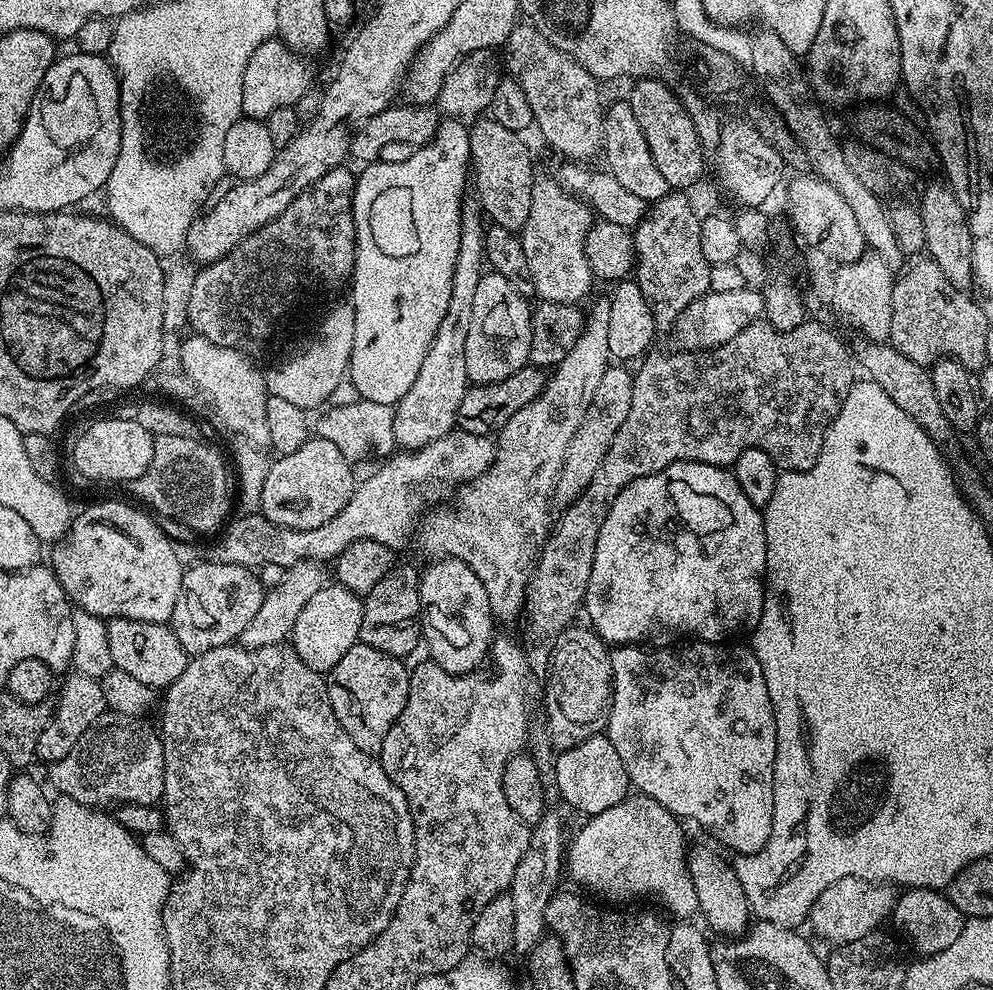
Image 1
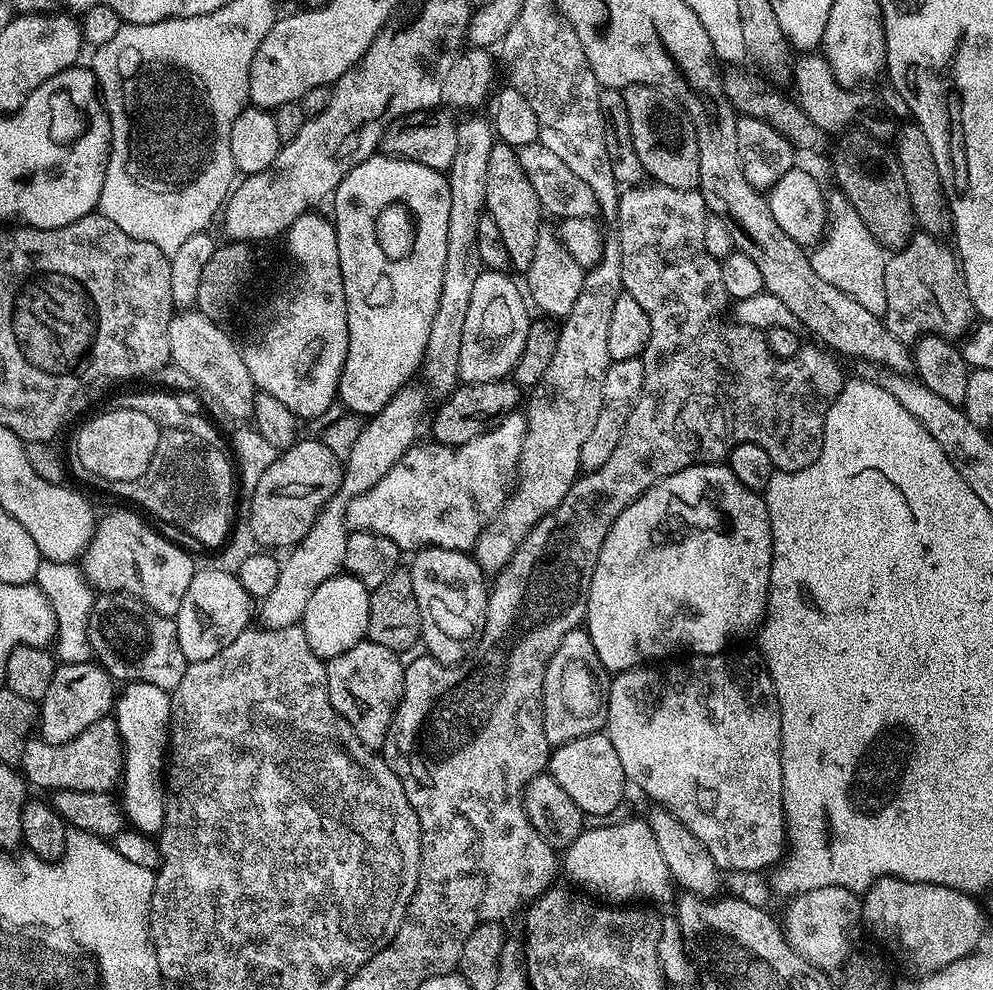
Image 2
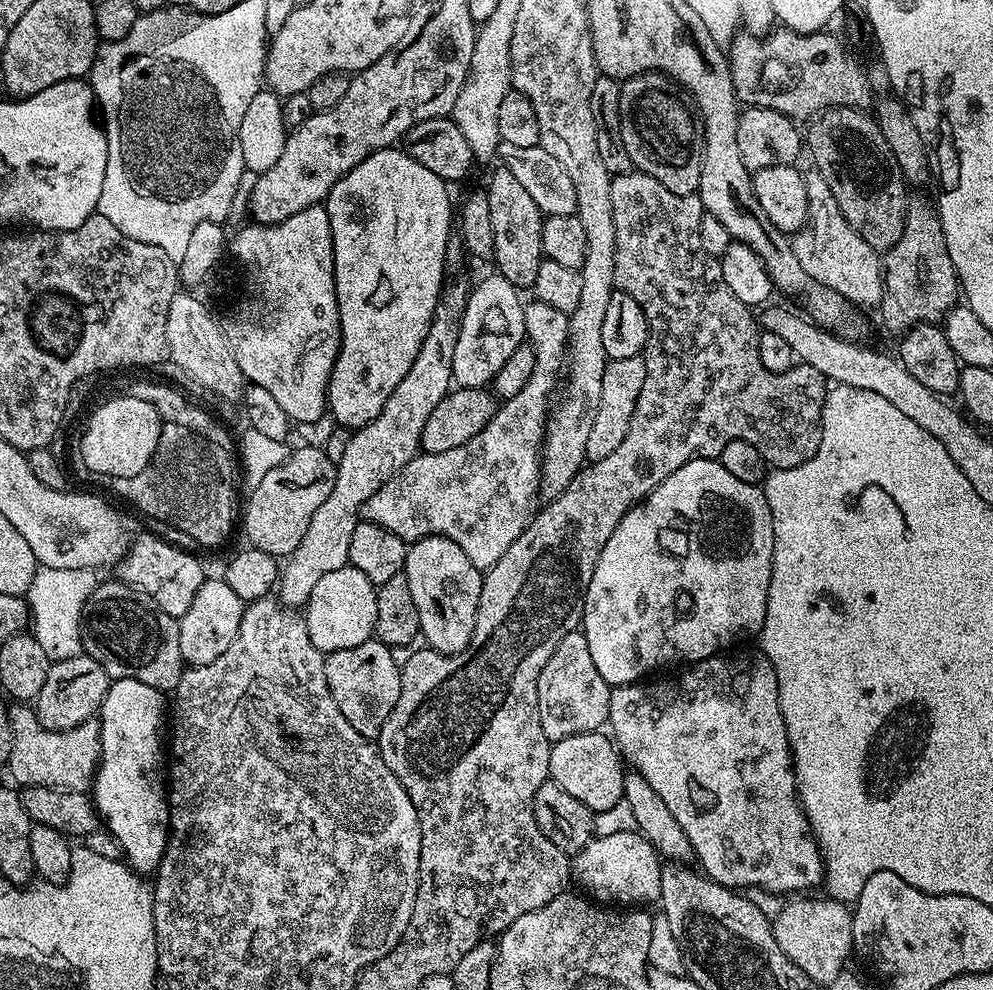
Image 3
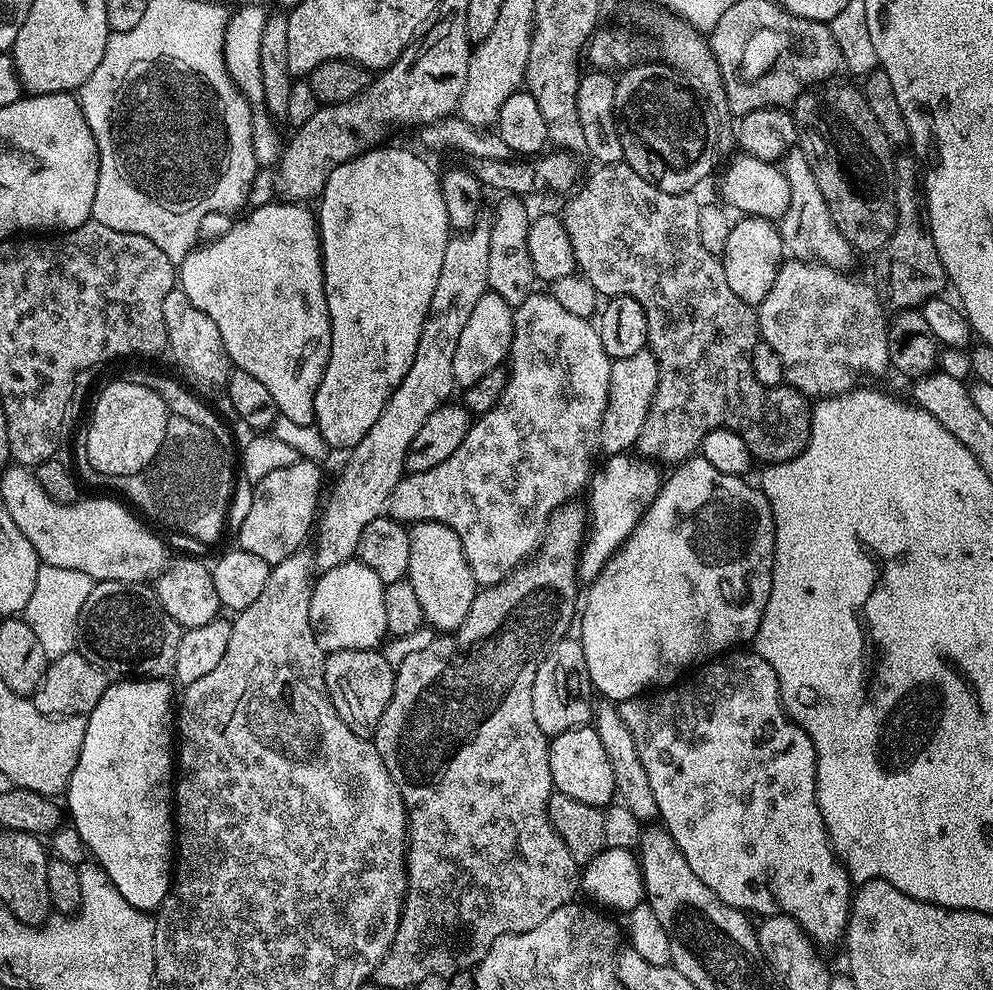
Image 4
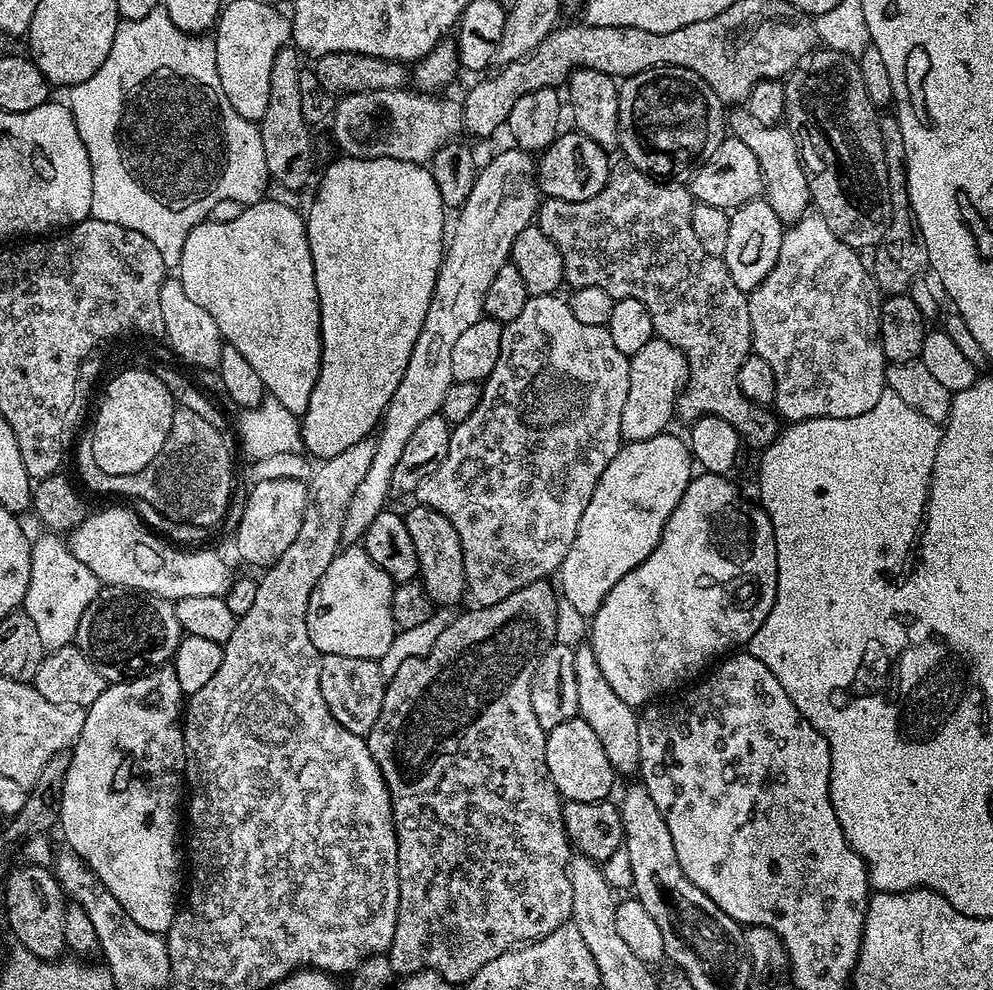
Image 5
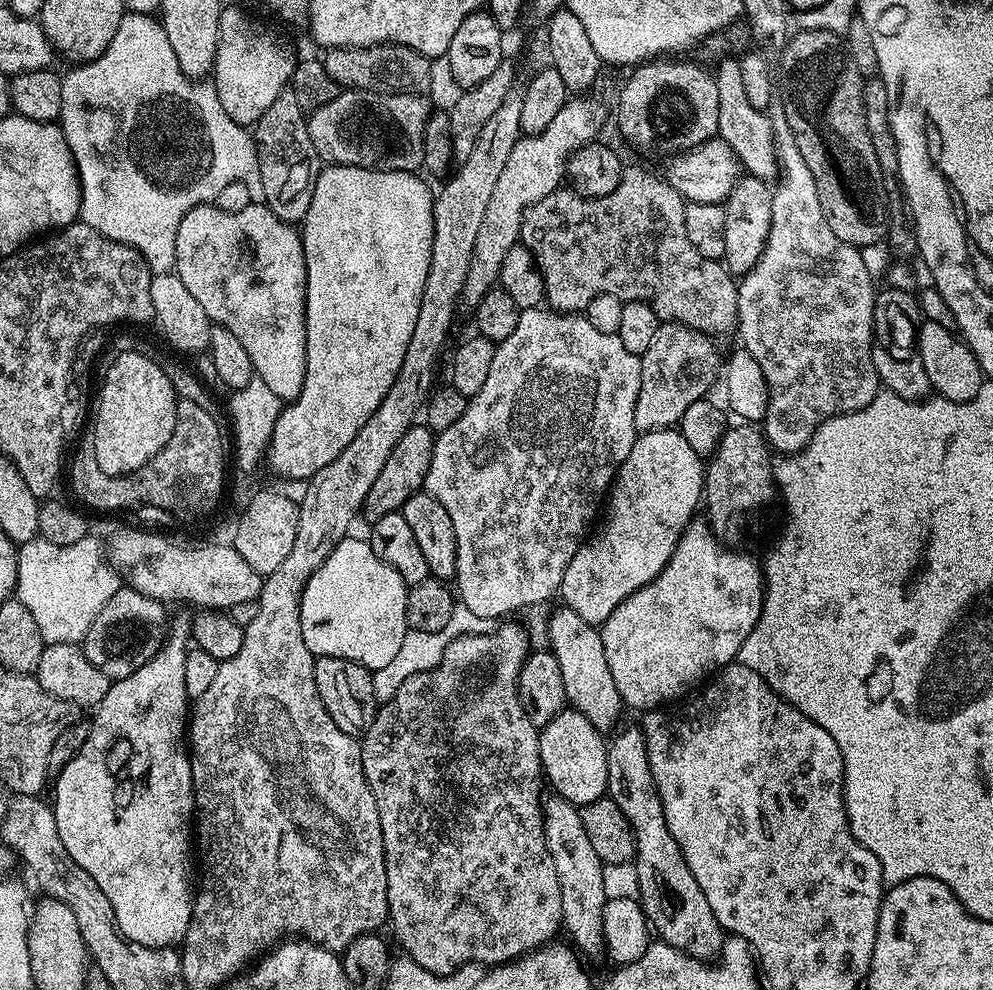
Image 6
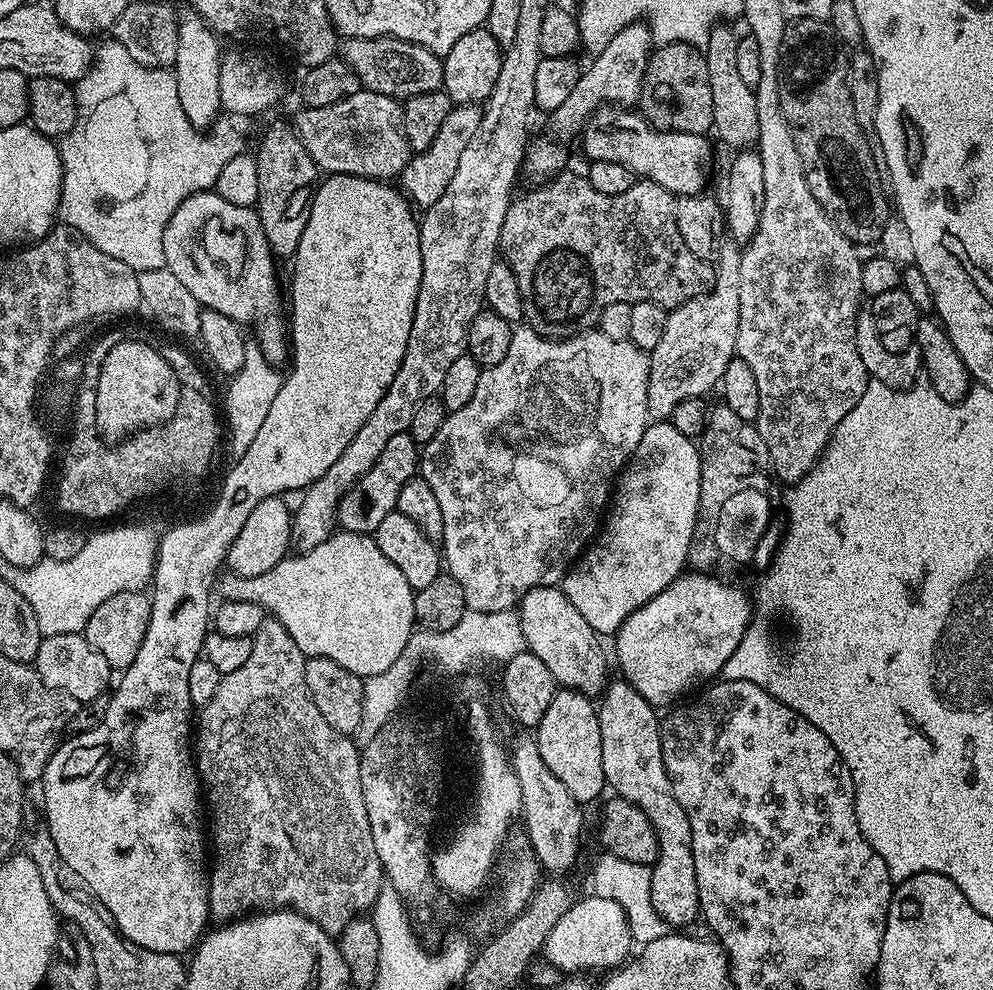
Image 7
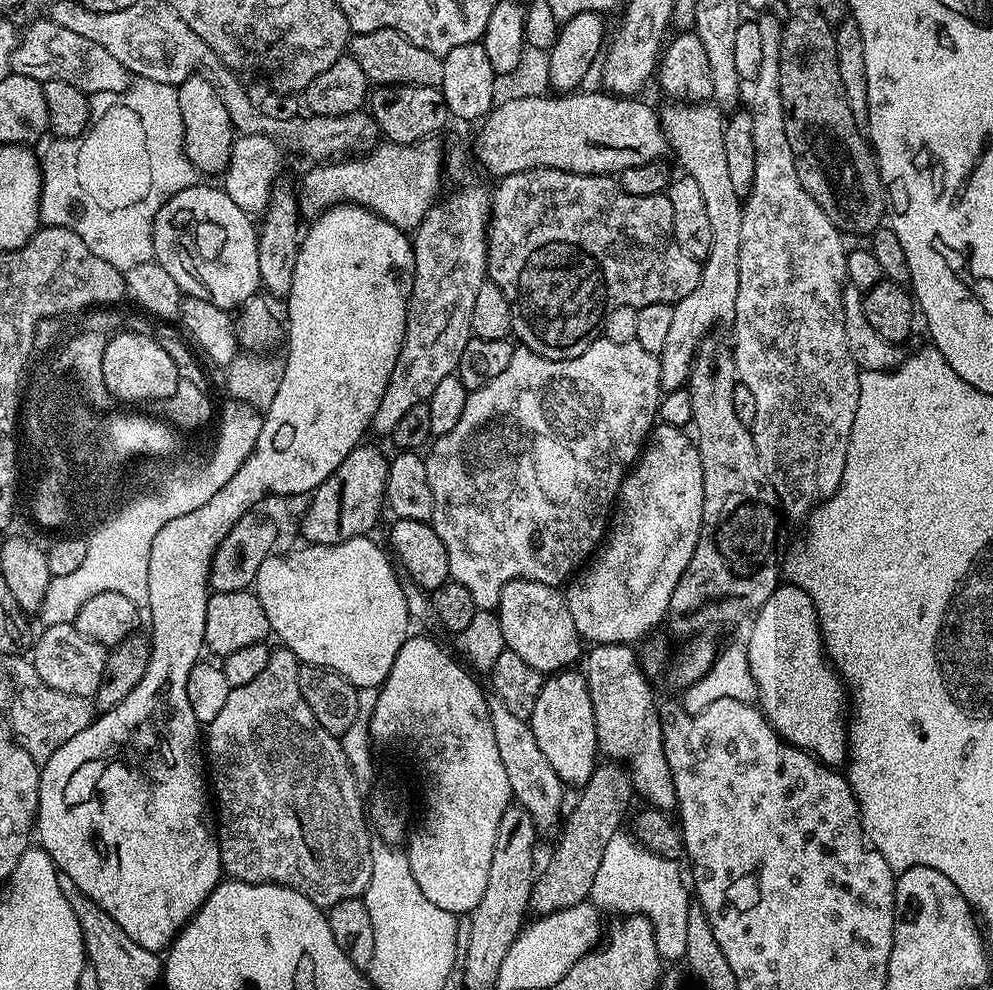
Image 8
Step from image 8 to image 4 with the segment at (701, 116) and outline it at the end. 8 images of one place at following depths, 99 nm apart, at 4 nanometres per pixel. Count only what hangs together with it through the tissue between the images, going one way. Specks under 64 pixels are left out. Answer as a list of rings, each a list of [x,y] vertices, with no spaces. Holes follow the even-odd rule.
[[[651,350],[630,354],[630,358],[612,361],[610,370],[610,394],[606,402],[606,414],[602,414],[600,448],[608,454],[624,454],[635,445],[642,426],[646,426],[646,414],[654,394],[658,390],[658,362]]]

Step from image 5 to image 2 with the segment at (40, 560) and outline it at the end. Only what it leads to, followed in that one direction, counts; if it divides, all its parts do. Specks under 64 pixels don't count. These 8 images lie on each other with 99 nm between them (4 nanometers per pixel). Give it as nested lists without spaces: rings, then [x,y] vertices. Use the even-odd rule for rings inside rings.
[[[41,559],[35,584],[46,593],[55,612],[57,636],[54,650],[57,659],[65,664],[86,664],[93,659],[89,644],[89,618],[95,595],[85,580],[83,571],[75,563],[60,563]]]

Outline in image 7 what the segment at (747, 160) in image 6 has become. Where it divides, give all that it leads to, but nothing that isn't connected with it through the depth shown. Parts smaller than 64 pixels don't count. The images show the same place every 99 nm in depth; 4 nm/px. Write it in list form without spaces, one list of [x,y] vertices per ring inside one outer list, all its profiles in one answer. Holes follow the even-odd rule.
[[[728,26],[713,28],[708,36],[708,43],[703,45],[706,70],[710,74],[710,98],[714,100],[714,118],[712,128],[716,136],[732,150],[744,150],[755,145],[758,134],[758,112],[756,94],[753,88],[746,86],[738,75],[738,62],[735,59],[737,33],[732,33]]]

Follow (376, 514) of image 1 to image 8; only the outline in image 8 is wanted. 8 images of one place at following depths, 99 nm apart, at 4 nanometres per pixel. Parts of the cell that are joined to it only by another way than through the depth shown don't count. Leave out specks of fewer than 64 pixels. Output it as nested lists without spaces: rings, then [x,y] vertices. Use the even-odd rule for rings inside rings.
[[[603,338],[596,339],[589,343],[585,352],[569,360],[542,358],[529,348],[513,347],[506,370],[502,370],[498,378],[486,382],[486,386],[469,392],[466,410],[462,410],[462,418],[458,418],[454,430],[435,437],[427,449],[424,456],[426,478],[430,482],[430,491],[434,493],[434,514],[430,523],[438,538],[442,538],[442,546],[446,546],[446,558],[450,558],[451,579],[466,586],[466,591],[470,593],[470,598],[474,598],[477,609],[499,609],[502,590],[515,580],[563,585],[597,551],[610,527],[610,517],[614,511],[616,495],[620,492],[620,483],[623,482],[630,466],[635,465],[642,445],[647,441],[648,433],[657,423],[662,399],[660,361],[657,353],[642,350],[642,346],[638,346],[635,340],[623,344]]]

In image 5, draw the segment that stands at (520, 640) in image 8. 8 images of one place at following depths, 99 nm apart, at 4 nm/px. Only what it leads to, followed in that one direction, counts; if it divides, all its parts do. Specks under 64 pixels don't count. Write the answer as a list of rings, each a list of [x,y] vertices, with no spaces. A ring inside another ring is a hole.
[[[584,642],[581,648],[574,651],[574,675],[578,682],[578,716],[594,730],[606,759],[610,761],[613,773],[617,777],[635,777],[640,771],[640,751],[638,750],[638,722],[640,717],[637,709],[632,708],[606,682],[602,674],[602,666],[598,666],[598,658],[594,658],[591,643]]]

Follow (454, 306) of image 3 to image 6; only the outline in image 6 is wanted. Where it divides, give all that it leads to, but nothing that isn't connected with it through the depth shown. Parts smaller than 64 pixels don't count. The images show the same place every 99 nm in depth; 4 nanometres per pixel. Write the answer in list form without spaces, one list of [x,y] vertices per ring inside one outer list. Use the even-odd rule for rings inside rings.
[[[593,94],[573,95],[558,110],[557,116],[546,126],[544,132],[539,132],[533,136],[521,135],[518,142],[514,142],[514,150],[510,150],[510,158],[506,158],[506,166],[502,169],[502,174],[498,174],[498,182],[494,185],[494,194],[490,194],[490,202],[486,202],[486,214],[482,214],[482,226],[478,229],[478,238],[474,238],[474,254],[470,258],[470,270],[464,283],[464,295],[462,304],[468,310],[474,310],[478,306],[481,298],[487,294],[489,288],[493,287],[500,279],[500,263],[502,258],[506,258],[506,250],[514,246],[520,239],[520,223],[524,217],[524,211],[534,202],[542,202],[546,194],[557,191],[561,187],[566,176],[568,158],[580,148],[585,148],[587,144],[593,143],[600,132],[600,127],[604,123],[609,123],[610,108],[607,108],[598,97]]]

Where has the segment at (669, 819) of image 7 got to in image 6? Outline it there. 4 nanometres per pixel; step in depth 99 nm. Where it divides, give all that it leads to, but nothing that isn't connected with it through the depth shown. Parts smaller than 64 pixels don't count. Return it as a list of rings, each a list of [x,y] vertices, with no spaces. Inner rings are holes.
[[[621,727],[611,737],[613,740],[607,741],[606,796],[616,803],[622,814],[626,814],[634,830],[636,838],[634,863],[640,887],[638,897],[640,906],[648,917],[651,931],[655,935],[657,932],[660,935],[657,937],[663,943],[696,956],[699,960],[711,961],[714,954],[719,953],[720,946],[726,939],[726,933],[720,927],[718,918],[714,918],[714,910],[710,910],[710,902],[706,902],[702,886],[694,882],[694,874],[690,874],[690,866],[686,866],[682,850],[674,834],[670,834],[670,826],[666,826],[666,814],[662,810],[654,774],[650,774],[650,758],[646,754],[643,731],[639,727],[623,728]]]

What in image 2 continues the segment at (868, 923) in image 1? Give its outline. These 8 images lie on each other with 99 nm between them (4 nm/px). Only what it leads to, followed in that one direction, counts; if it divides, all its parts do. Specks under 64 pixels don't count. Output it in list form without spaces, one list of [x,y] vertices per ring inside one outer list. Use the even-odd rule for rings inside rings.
[[[826,886],[803,892],[791,904],[792,909],[782,916],[782,927],[796,952],[818,969],[839,969],[852,955],[856,931],[861,931],[862,928],[861,897],[842,886]]]

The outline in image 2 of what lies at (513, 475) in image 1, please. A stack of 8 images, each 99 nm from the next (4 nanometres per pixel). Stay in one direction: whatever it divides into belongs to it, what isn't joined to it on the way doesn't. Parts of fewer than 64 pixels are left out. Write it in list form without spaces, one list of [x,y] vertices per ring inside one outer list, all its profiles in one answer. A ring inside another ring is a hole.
[[[610,238],[605,241],[604,253],[598,266],[585,271],[582,290],[574,301],[574,306],[570,306],[568,315],[563,317],[556,333],[554,358],[550,358],[550,366],[546,366],[542,378],[535,388],[531,389],[529,396],[532,397],[529,400],[527,397],[524,441],[520,451],[518,471],[514,477],[514,487],[499,512],[485,525],[474,547],[474,559],[486,574],[499,574],[503,571],[512,555],[518,550],[518,546],[526,538],[526,534],[530,534],[536,523],[556,509],[558,502],[566,498],[570,486],[581,475],[582,442],[586,442],[587,436],[594,430],[598,422],[598,410],[602,410],[602,382],[606,382],[606,370],[610,363],[606,350],[610,313],[614,310],[614,302],[618,302],[623,291],[620,242],[619,239]]]

